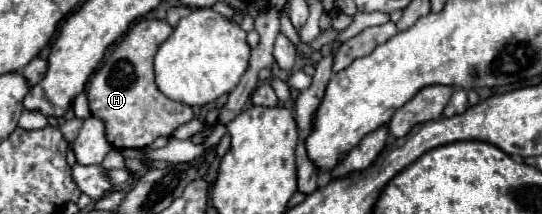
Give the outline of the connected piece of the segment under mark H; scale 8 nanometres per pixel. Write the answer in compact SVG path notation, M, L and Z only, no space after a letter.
M165 20L137 22L89 82L87 94L91 114L105 122L107 138L115 148L151 146L155 138L169 136L177 126L189 122L195 116L187 104L169 100L155 86L153 56L157 46L165 42L171 32L173 28Z

